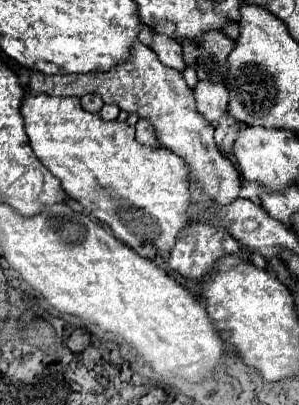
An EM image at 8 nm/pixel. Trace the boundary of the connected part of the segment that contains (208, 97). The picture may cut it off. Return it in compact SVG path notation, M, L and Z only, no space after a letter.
M197 81L193 93L197 101L197 111L207 121L211 121L211 125L217 125L219 117L227 111L227 101L229 101L227 87L213 81Z

